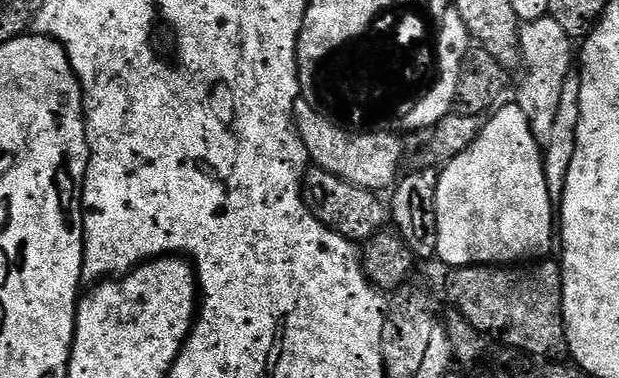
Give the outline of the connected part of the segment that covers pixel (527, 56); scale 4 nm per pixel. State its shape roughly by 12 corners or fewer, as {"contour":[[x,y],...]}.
{"contour":[[552,18],[522,23],[516,102],[539,147],[552,141],[572,74],[572,37]]}

